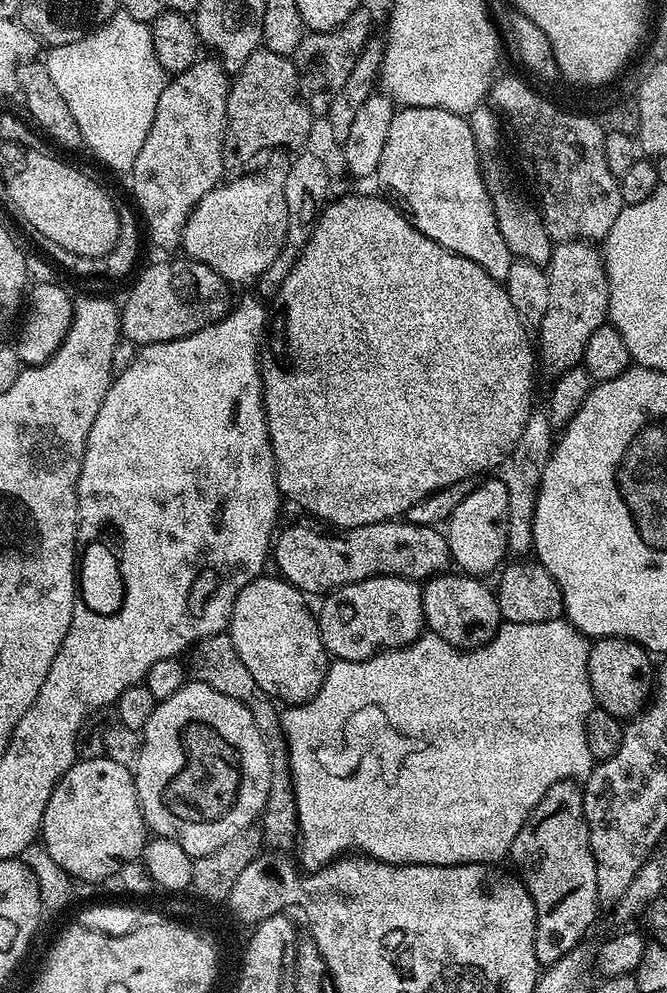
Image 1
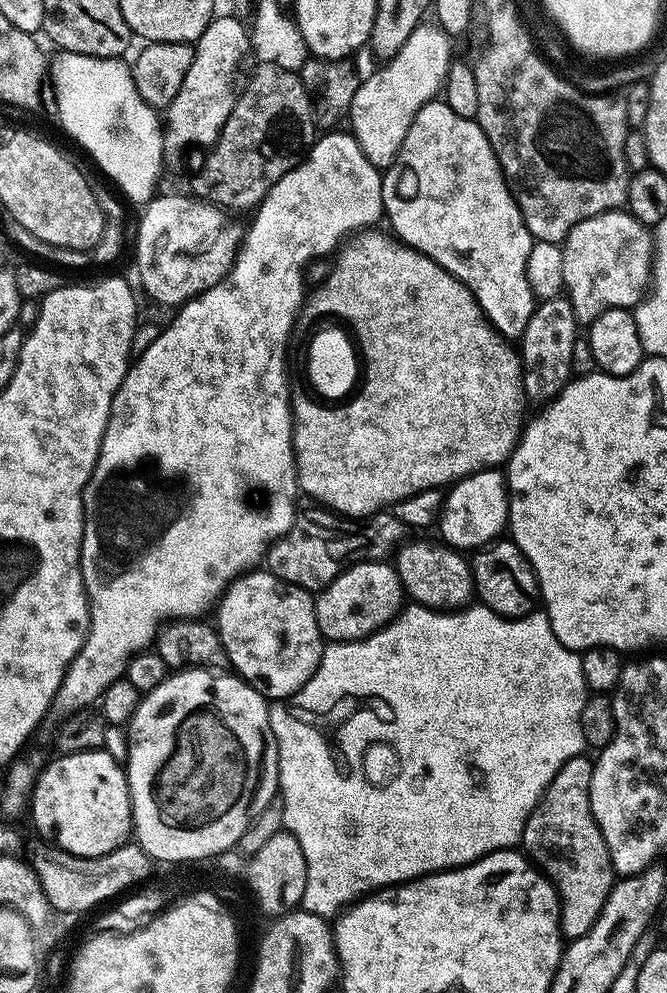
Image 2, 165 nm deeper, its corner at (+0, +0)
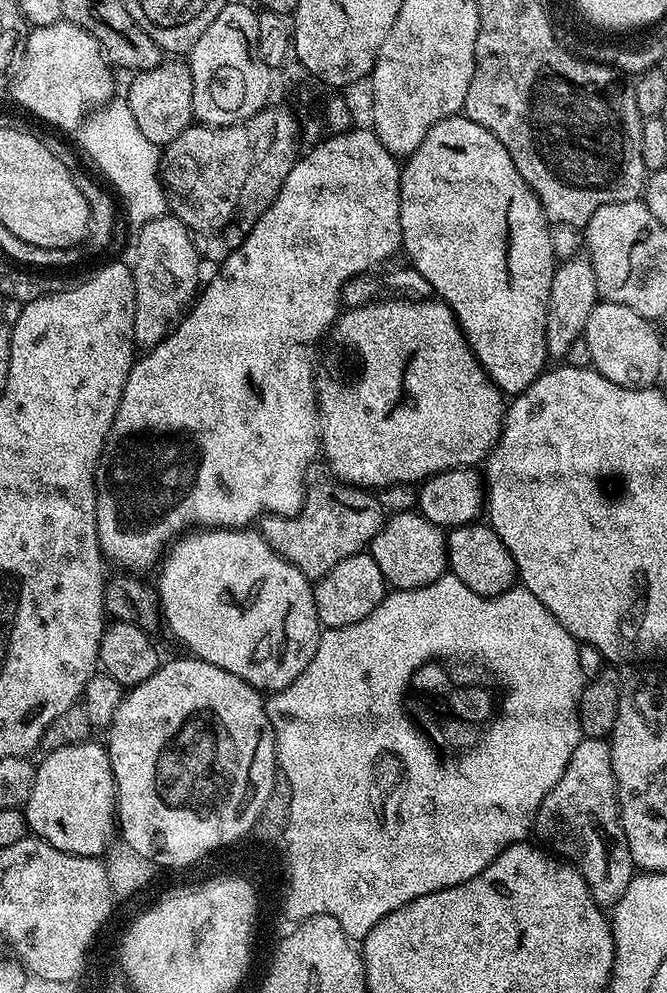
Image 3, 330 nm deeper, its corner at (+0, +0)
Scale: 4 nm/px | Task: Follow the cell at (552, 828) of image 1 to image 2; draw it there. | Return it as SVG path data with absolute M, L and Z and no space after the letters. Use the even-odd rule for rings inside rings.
M581 754L570 758L570 762L554 774L550 786L524 824L522 841L523 851L556 887L556 896L560 899L560 930L568 942L594 926L614 883L610 854L590 810L588 791L593 761L586 757Z

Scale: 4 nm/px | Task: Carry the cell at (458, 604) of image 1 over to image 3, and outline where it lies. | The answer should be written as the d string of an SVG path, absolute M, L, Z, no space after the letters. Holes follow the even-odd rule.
M416 510L389 515L385 519L382 530L378 530L378 534L372 539L370 555L374 558L374 562L378 562L378 570L382 570L385 581L396 590L425 588L427 584L434 583L439 576L445 575L449 571L448 538L445 529L440 528L434 522L430 522Z

